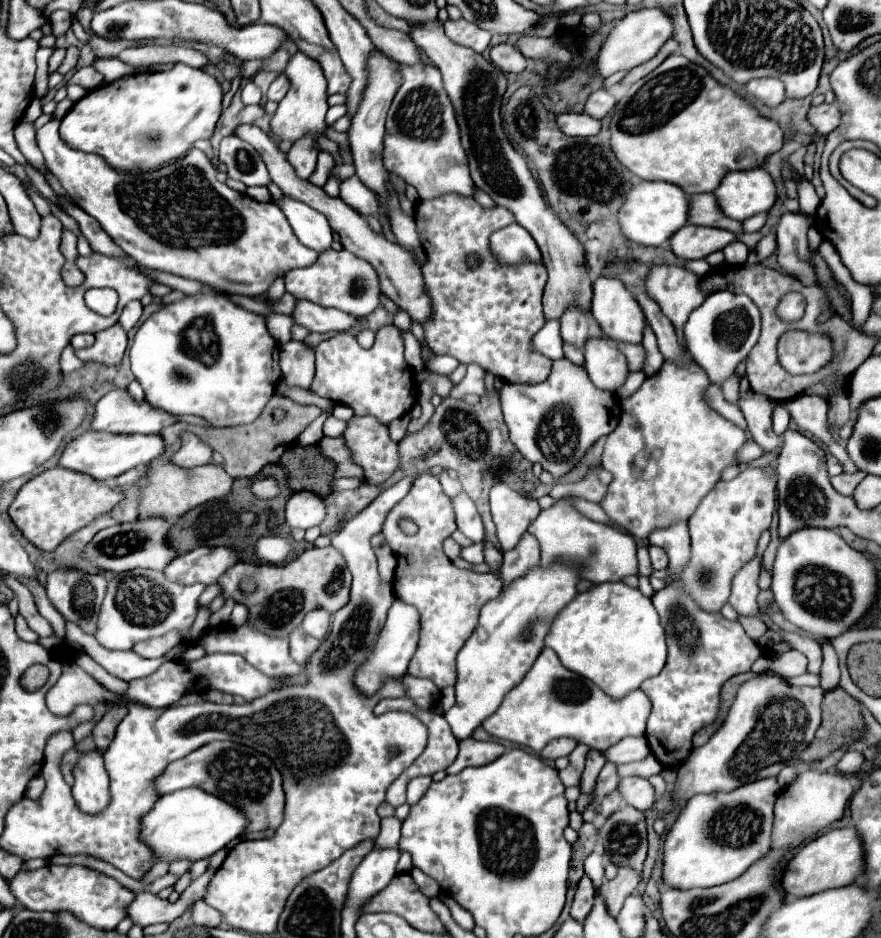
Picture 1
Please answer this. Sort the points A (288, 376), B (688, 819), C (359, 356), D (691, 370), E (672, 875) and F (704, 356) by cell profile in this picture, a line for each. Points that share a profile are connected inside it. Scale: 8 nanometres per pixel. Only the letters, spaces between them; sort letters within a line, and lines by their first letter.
A
B E
C
D
F

